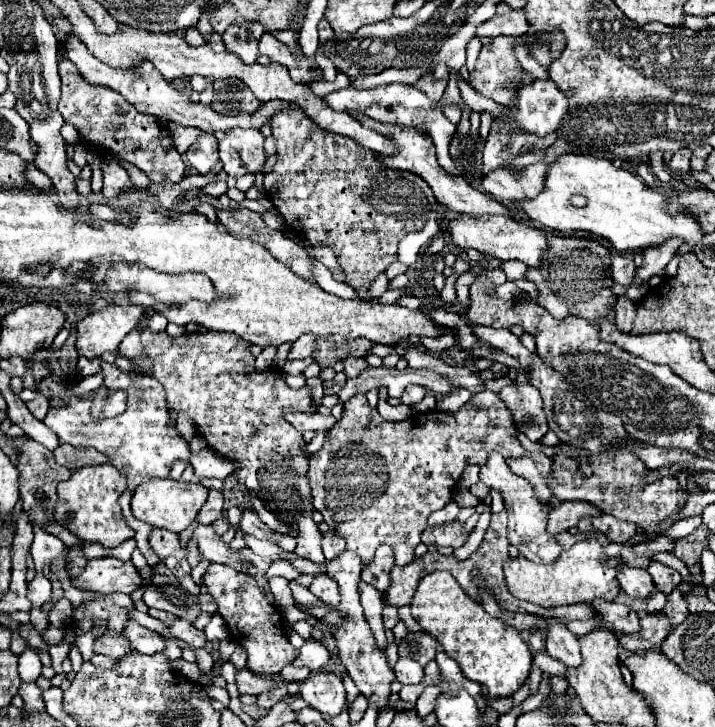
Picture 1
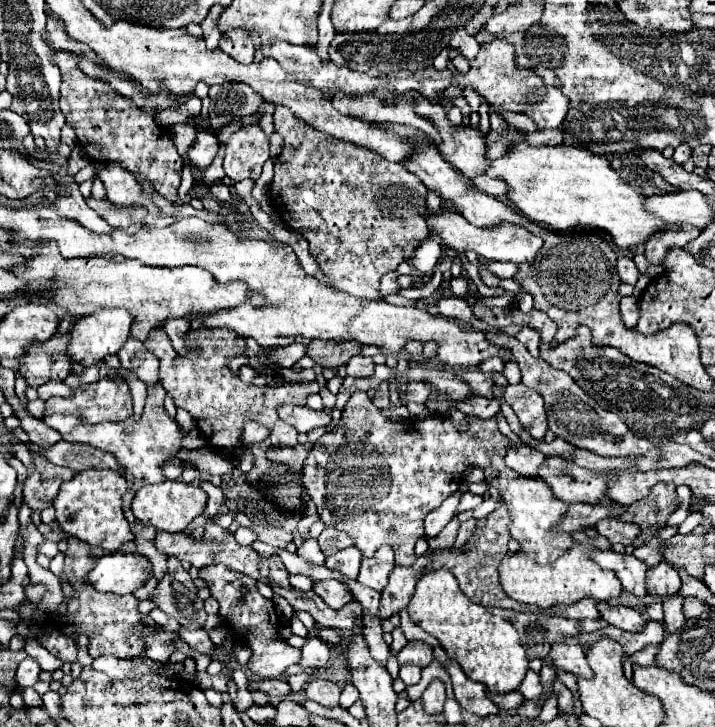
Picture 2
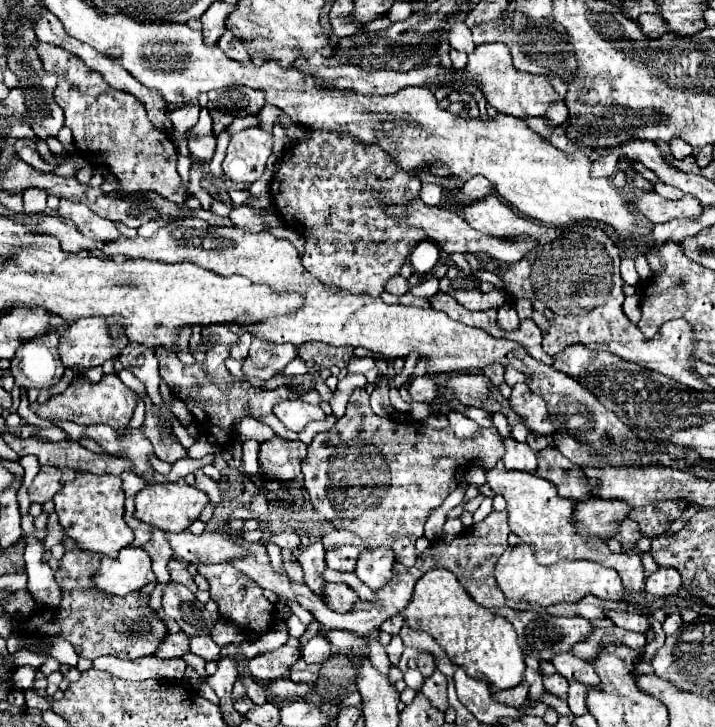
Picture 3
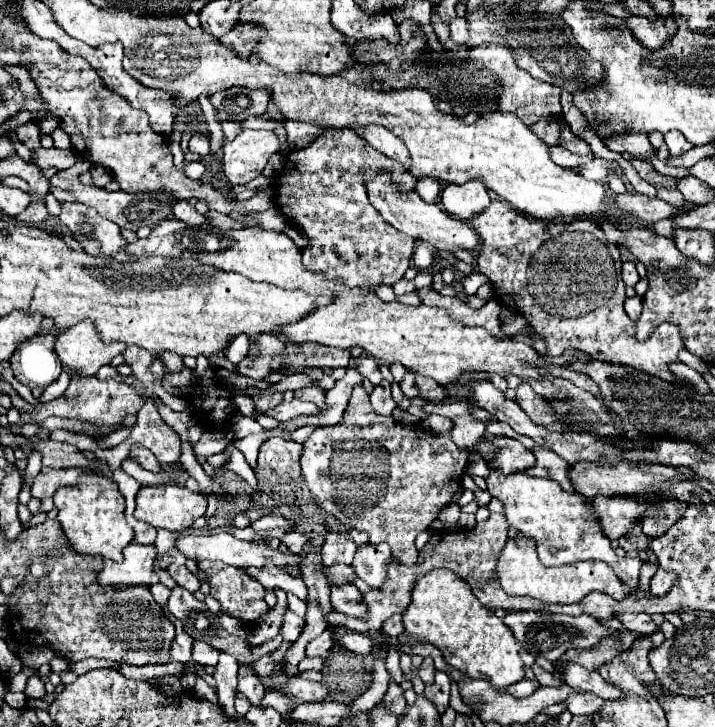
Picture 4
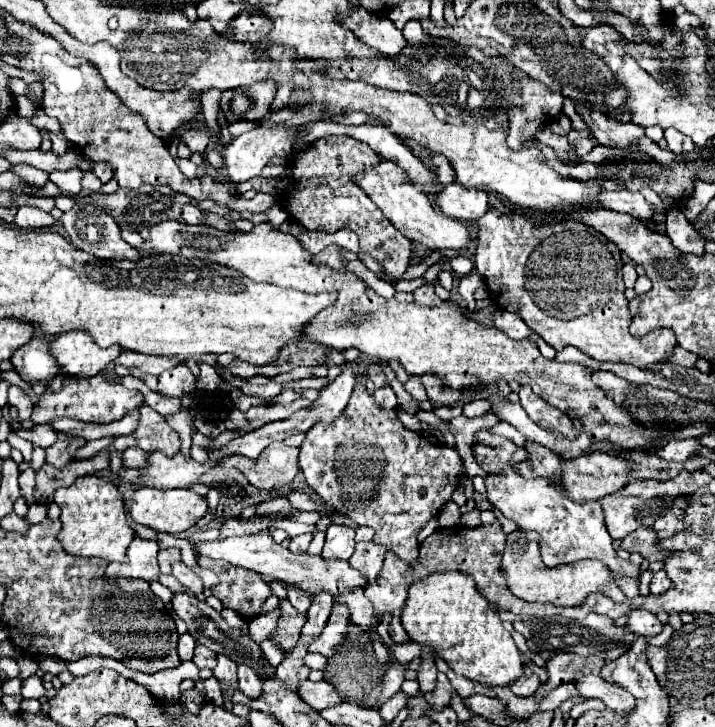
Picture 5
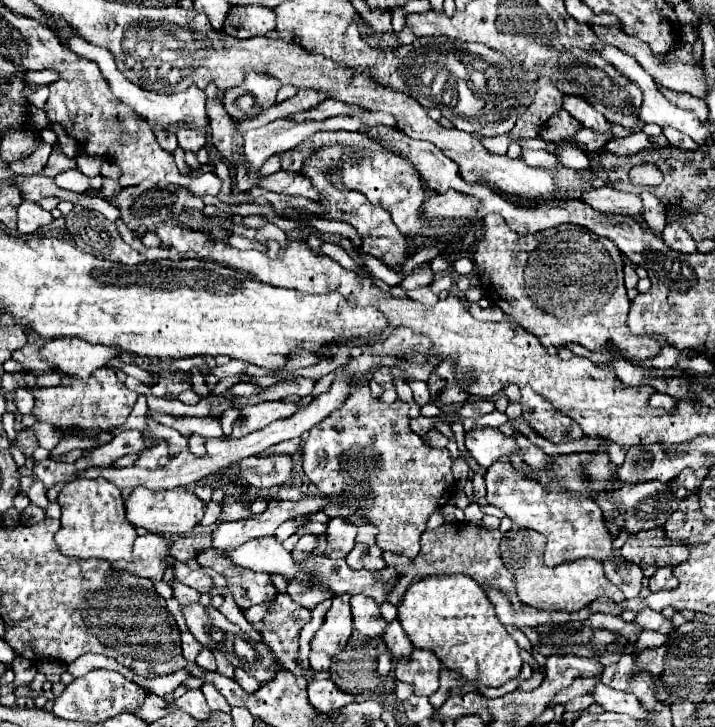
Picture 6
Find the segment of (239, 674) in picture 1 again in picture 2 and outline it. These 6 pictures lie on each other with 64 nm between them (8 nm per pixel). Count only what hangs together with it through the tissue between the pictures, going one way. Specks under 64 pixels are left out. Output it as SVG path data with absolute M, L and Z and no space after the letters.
M276 678L276 680L260 680L260 682L250 682L248 690L262 690L268 692L270 696L288 696L292 692L290 684L286 682L286 678Z

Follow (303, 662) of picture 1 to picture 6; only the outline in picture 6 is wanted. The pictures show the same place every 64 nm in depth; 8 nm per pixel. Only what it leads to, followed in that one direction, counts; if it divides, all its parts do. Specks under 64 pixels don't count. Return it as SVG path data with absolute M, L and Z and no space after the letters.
M340 594L332 598L332 606L324 618L324 624L318 628L312 638L312 650L322 650L330 656L338 654L350 640L354 632L352 612L350 612L350 596Z

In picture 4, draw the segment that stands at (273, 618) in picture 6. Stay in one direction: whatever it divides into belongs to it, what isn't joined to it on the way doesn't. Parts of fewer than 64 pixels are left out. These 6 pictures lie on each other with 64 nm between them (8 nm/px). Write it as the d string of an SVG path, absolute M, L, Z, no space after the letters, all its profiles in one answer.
M286 610L286 614L284 614L284 622L282 622L282 628L280 628L282 638L284 638L286 642L294 644L294 642L298 640L298 636L300 636L302 628L304 628L304 620L302 620L300 616L296 616L294 612Z

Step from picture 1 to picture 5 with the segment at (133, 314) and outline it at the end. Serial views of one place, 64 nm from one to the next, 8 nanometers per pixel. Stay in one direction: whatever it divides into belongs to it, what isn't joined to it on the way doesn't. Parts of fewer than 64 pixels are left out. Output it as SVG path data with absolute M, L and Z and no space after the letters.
M66 332L50 342L50 352L66 376L90 378L102 372L110 362L114 362L122 348L100 348L84 332Z

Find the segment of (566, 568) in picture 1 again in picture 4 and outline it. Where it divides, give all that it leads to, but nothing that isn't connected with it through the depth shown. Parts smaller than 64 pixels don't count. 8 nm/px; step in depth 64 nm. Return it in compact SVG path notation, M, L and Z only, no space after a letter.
M518 534L516 538L508 538L508 542L500 554L496 572L502 582L502 588L510 596L528 596L528 598L536 598L542 602L574 604L574 602L580 602L586 594L590 594L594 590L604 592L604 594L612 596L614 600L624 600L628 596L624 592L622 582L616 578L612 568L608 568L608 564L604 564L604 562L574 562L568 566L546 568L544 564L540 564L536 542L521 534Z

